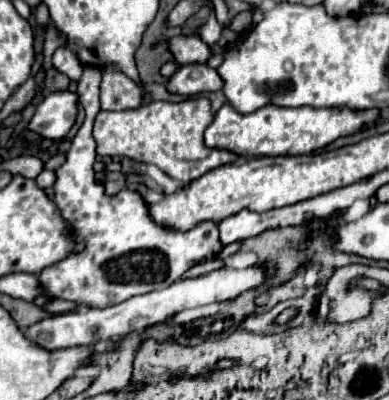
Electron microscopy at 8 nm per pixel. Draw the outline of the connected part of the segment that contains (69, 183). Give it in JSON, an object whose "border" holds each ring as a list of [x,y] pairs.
{"border":[[[85,66],[77,88],[81,106],[85,110],[85,122],[71,140],[67,162],[57,170],[57,182],[53,186],[55,204],[59,206],[63,218],[75,228],[79,248],[65,260],[45,268],[39,274],[39,282],[45,288],[45,294],[51,298],[107,308],[123,302],[125,298],[161,290],[173,284],[193,264],[213,260],[223,244],[219,242],[217,224],[213,222],[201,222],[187,232],[157,226],[149,218],[141,194],[125,188],[115,196],[107,196],[105,188],[95,182],[95,140],[91,128],[97,112],[101,110],[99,84],[101,68]]]}

